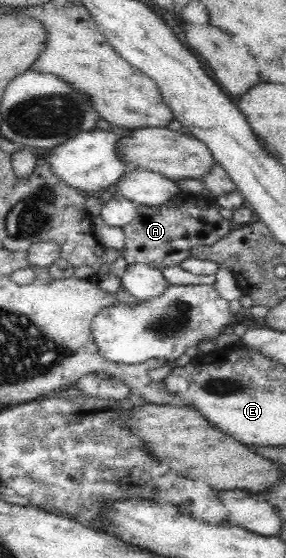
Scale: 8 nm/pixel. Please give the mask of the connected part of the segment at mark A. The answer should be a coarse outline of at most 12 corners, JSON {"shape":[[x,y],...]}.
{"shape":[[213,199],[136,206],[126,263],[178,265],[232,229]]}

